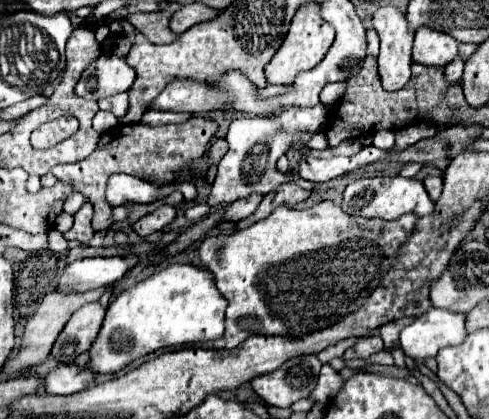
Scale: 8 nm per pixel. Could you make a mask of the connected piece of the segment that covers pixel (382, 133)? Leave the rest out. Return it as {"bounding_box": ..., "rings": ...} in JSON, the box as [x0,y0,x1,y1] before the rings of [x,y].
{"bounding_box":[373,130,395,150],"rings":[[[379,130],[379,132],[375,132],[373,140],[381,140],[381,148],[385,148],[385,150],[395,146],[395,134],[391,130]]]}

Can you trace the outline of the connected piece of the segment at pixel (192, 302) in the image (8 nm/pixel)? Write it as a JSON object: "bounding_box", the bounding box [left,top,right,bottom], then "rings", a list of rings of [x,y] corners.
{"bounding_box":[87,264,227,372],"rings":[[[171,264],[121,292],[109,304],[99,336],[89,350],[87,368],[93,372],[119,372],[133,360],[159,348],[217,340],[224,334],[227,306],[205,268]]]}

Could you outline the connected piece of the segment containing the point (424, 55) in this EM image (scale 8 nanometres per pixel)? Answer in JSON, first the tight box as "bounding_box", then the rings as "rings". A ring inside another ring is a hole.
{"bounding_box":[413,26,459,68],"rings":[[[421,26],[415,32],[415,44],[413,44],[415,62],[443,68],[447,62],[453,60],[457,50],[459,50],[459,42],[449,34],[443,34],[429,26]]]}

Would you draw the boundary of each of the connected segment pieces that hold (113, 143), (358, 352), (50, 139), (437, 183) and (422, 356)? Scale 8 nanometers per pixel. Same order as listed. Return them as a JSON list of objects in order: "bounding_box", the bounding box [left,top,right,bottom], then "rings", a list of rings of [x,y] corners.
[{"bounding_box":[53,118,217,230],"rings":[[[189,118],[183,124],[167,124],[149,128],[145,124],[119,124],[105,132],[99,140],[99,146],[87,156],[83,162],[67,164],[67,166],[55,166],[53,174],[69,182],[77,188],[77,192],[85,194],[89,202],[95,208],[93,216],[93,230],[107,230],[111,226],[111,206],[105,202],[105,184],[107,178],[115,172],[125,172],[139,178],[149,178],[153,184],[161,186],[165,182],[171,182],[175,172],[197,160],[205,154],[207,144],[211,136],[217,132],[217,124],[205,118]]]},{"bounding_box":[343,334,383,358],"rings":[[[373,334],[373,336],[361,338],[353,348],[345,352],[343,358],[369,358],[371,354],[377,354],[381,350],[383,350],[383,340],[379,334]]]},{"bounding_box":[31,116,79,148],"rings":[[[63,116],[63,118],[51,120],[31,134],[31,144],[35,148],[51,148],[51,146],[59,144],[61,140],[73,136],[77,132],[77,128],[79,128],[79,124],[73,116]]]},{"bounding_box":[423,176,443,200],"rings":[[[427,176],[423,180],[423,184],[425,184],[431,200],[437,200],[441,196],[441,188],[443,188],[443,178],[441,176]]]},{"bounding_box":[399,308,465,360],"rings":[[[431,308],[413,324],[403,328],[399,346],[411,360],[427,360],[437,356],[445,346],[457,346],[465,340],[465,314],[451,314],[441,308]]]}]

